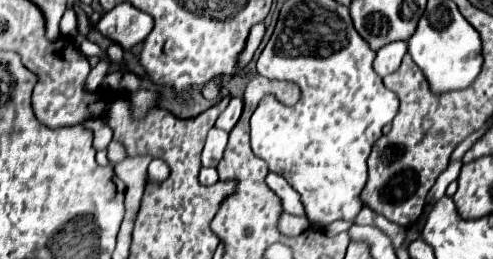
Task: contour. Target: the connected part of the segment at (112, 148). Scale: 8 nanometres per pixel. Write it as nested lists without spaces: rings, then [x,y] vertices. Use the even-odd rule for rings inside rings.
[[[112,140],[107,147],[107,157],[111,164],[117,164],[126,158],[125,148],[120,143]]]

